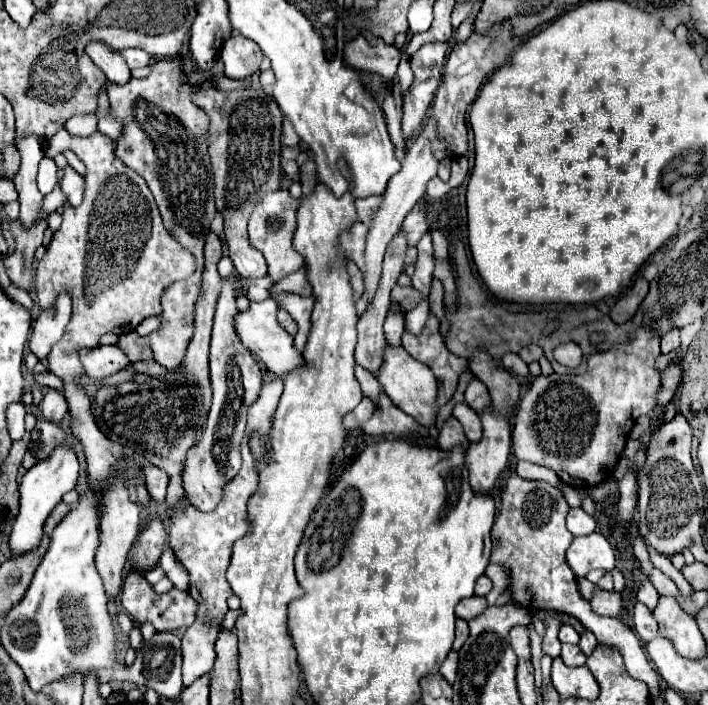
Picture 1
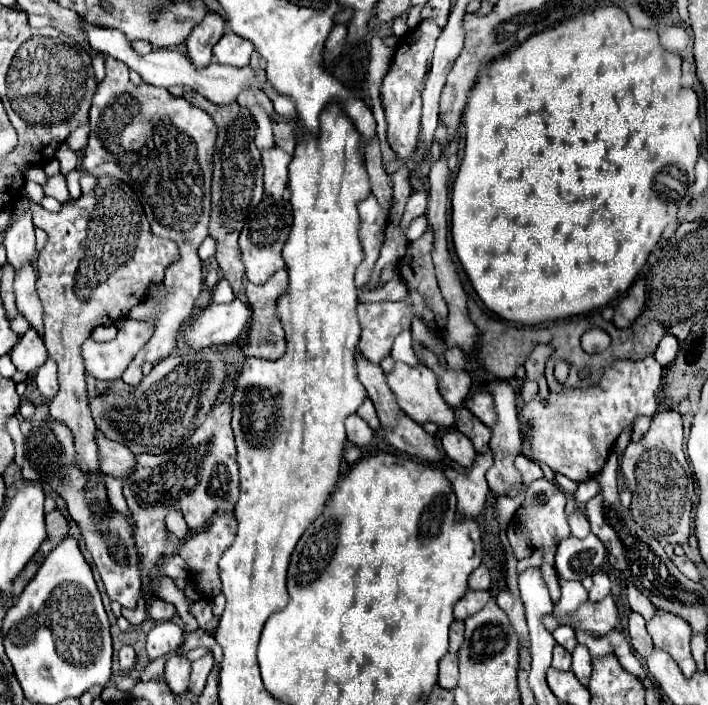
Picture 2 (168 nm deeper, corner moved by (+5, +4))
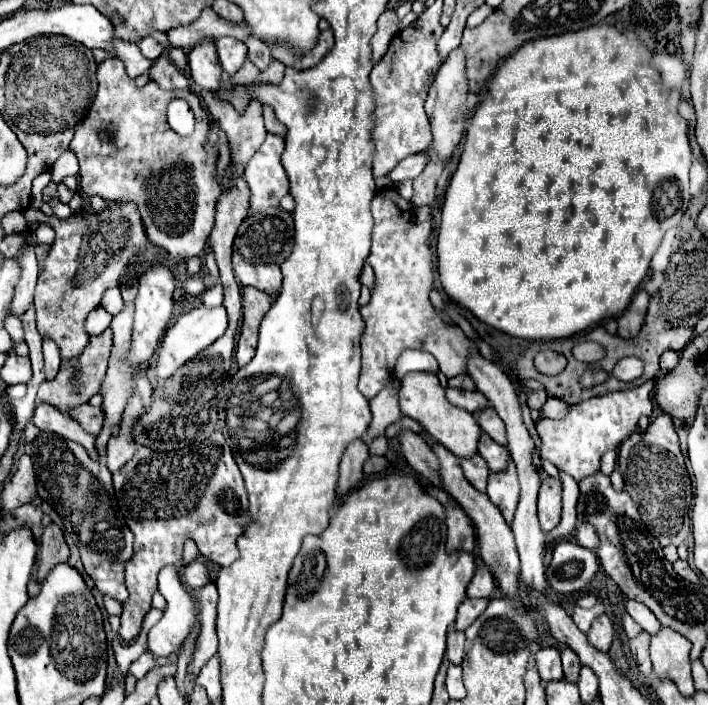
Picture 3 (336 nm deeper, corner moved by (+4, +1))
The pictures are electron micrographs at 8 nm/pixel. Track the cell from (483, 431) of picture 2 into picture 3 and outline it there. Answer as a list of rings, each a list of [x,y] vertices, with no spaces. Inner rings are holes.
[[[485,432],[481,434],[481,440],[479,440],[479,454],[485,458],[485,462],[489,464],[491,472],[503,470],[507,466],[507,462],[509,462],[507,448],[499,446],[497,442],[493,442]]]

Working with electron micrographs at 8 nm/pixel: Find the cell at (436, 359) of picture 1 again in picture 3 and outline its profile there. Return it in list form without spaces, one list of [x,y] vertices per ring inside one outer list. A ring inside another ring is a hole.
[[[447,388],[445,394],[447,394],[447,400],[453,406],[465,408],[471,414],[489,408],[489,402],[487,402],[487,398],[481,392],[467,392],[467,390],[457,390],[457,388]]]

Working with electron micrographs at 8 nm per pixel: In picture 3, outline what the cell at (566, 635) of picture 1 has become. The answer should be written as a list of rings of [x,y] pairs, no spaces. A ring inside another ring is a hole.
[[[563,646],[563,648],[561,648],[561,660],[563,660],[563,674],[565,674],[567,682],[577,684],[579,670],[581,670],[581,662],[579,662],[577,654],[575,654],[571,648]]]

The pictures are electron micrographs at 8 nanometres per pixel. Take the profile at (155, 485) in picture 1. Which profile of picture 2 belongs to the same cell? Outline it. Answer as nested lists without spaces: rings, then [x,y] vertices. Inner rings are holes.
[[[100,431],[96,435],[96,441],[98,441],[104,473],[108,473],[116,479],[126,479],[128,475],[132,475],[132,471],[136,467],[136,455],[132,451],[128,451],[128,447],[106,439]]]

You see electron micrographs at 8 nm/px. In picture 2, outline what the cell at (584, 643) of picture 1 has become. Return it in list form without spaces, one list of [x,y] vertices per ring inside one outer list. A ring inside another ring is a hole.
[[[578,643],[572,653],[572,671],[584,685],[588,685],[588,679],[592,673],[592,655],[590,655],[588,647],[582,643]]]

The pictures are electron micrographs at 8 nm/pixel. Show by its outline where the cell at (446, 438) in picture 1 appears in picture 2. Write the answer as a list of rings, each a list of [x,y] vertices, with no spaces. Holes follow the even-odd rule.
[[[450,427],[450,429],[446,429],[442,433],[442,445],[444,445],[446,455],[454,463],[458,463],[462,467],[470,467],[472,465],[472,461],[476,457],[476,449],[472,447],[470,439],[466,439],[456,427]]]

